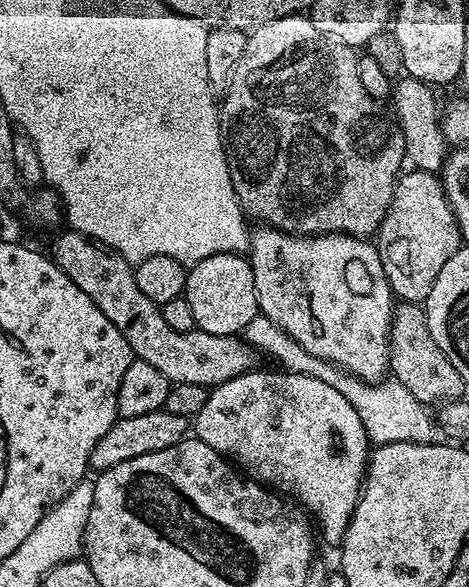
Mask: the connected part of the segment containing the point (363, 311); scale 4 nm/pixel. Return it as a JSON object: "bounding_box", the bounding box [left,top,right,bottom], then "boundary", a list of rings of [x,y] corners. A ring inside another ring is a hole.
{"bounding_box":[247,225,395,383],"boundary":[[[261,225],[249,236],[247,258],[255,277],[257,310],[271,319],[307,353],[325,359],[357,379],[376,383],[389,371],[389,326],[395,296],[383,273],[383,261],[368,238],[355,235],[291,235]]]}

